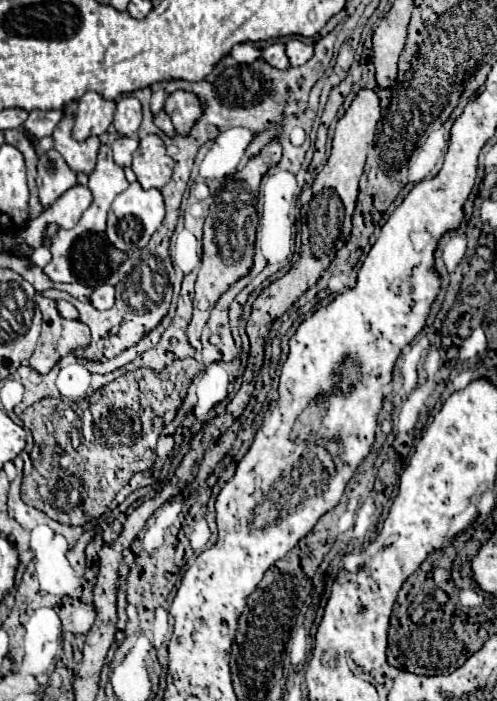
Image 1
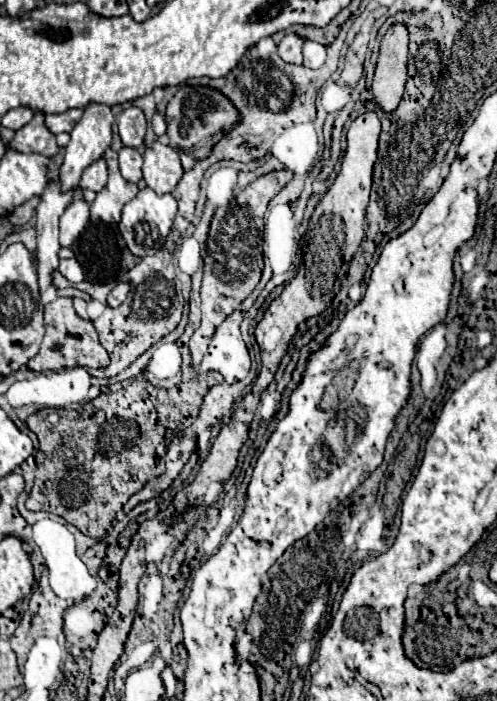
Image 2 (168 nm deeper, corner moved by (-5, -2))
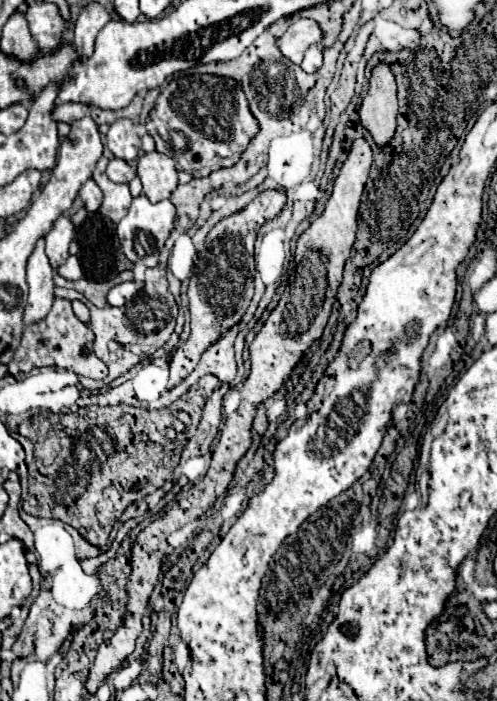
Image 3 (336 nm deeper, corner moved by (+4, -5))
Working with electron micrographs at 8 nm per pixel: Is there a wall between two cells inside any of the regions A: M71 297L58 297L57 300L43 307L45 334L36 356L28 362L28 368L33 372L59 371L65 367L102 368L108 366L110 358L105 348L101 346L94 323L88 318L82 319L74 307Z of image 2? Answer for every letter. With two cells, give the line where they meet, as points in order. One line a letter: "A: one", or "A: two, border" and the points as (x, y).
A: one

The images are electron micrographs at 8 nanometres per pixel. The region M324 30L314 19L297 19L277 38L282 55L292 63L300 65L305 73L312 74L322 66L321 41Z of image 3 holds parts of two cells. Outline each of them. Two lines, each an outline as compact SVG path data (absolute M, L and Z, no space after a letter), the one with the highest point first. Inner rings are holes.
M297 19L277 38L277 46L282 55L292 63L301 65L304 54L311 45L321 44L324 30L314 19Z
M319 44L311 45L310 48L306 51L303 57L302 64L300 65L301 69L305 73L312 74L320 70L322 66L322 51L323 46Z

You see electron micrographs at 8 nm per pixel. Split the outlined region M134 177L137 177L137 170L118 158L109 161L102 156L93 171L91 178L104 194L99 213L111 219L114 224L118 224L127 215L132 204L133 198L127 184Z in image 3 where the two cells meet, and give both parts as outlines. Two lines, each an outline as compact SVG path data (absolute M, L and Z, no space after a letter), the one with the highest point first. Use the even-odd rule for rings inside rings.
M101 157L93 171L92 179L104 194L102 206L99 213L111 219L114 224L118 224L127 215L133 198L130 194L129 185L116 184L106 176L106 168L109 160Z
M113 158L108 162L106 176L116 184L128 184L137 177L137 170L123 159Z

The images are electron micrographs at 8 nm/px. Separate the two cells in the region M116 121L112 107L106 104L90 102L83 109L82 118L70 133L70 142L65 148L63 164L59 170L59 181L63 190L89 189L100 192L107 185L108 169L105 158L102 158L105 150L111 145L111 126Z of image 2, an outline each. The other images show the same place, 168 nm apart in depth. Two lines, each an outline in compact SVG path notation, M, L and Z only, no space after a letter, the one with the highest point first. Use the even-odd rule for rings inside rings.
M90 102L83 109L82 118L70 133L70 142L65 148L63 164L59 170L59 181L63 190L77 189L81 173L84 168L88 168L95 160L101 158L111 145L112 131L111 126L116 121L116 116L112 112L112 107L106 104Z
M105 158L95 160L88 168L84 168L81 173L78 188L89 189L93 192L100 192L107 185L108 169Z

